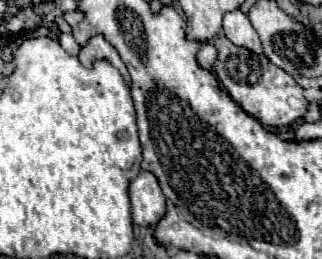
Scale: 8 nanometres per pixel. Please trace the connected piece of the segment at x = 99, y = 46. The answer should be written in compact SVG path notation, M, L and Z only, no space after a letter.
M93 35L89 41L87 41L87 45L83 45L81 49L79 49L79 61L85 65L85 67L89 67L93 61L97 61L97 59L107 59L109 63L113 63L119 71L121 71L121 75L123 75L123 79L129 83L131 79L129 79L129 73L127 73L127 69L125 69L125 65L123 65L123 61L121 61L121 57L119 57L119 53L115 51L115 47L103 37L103 35Z

